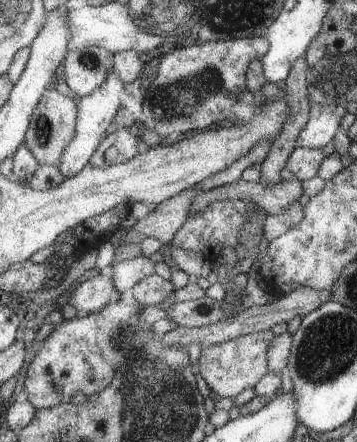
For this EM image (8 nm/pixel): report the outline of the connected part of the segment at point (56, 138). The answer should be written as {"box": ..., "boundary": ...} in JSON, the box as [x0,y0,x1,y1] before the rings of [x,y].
{"box":[26,87,78,168],"boundary":[[[52,87],[45,91],[44,97],[34,111],[30,127],[26,133],[26,146],[36,157],[40,168],[57,166],[61,163],[63,150],[71,143],[76,134],[78,118],[77,99],[70,98]]]}

